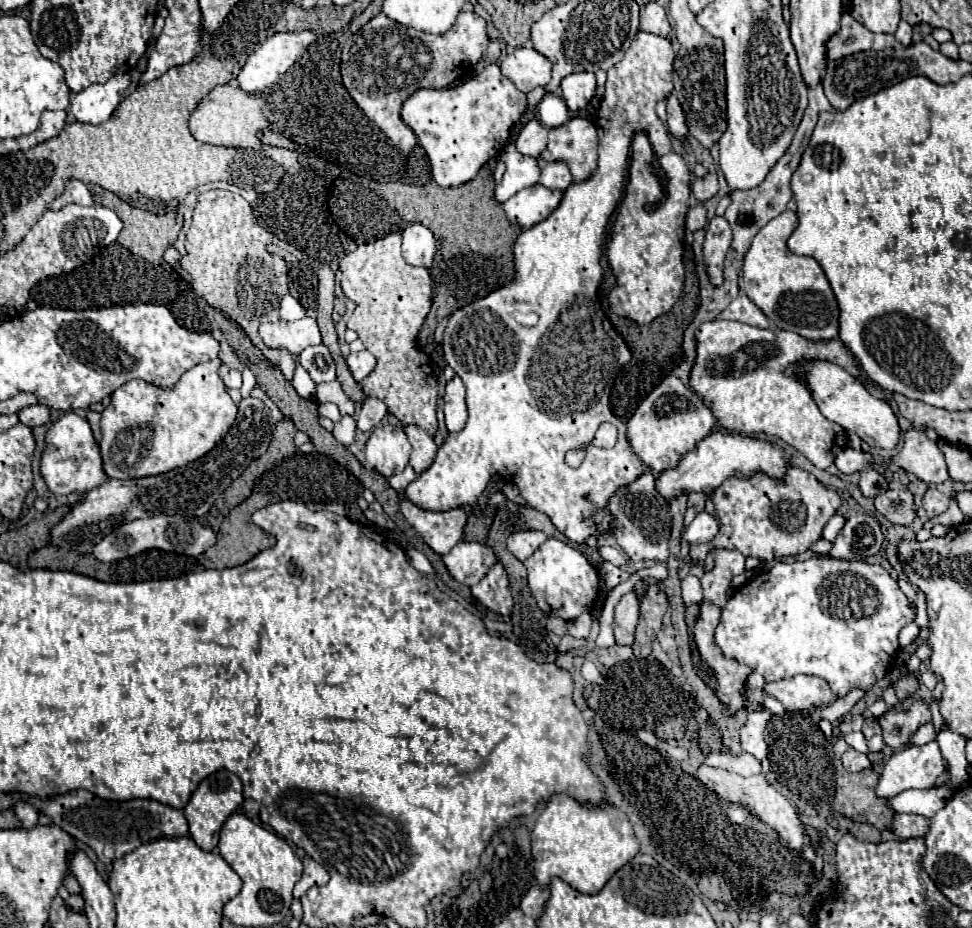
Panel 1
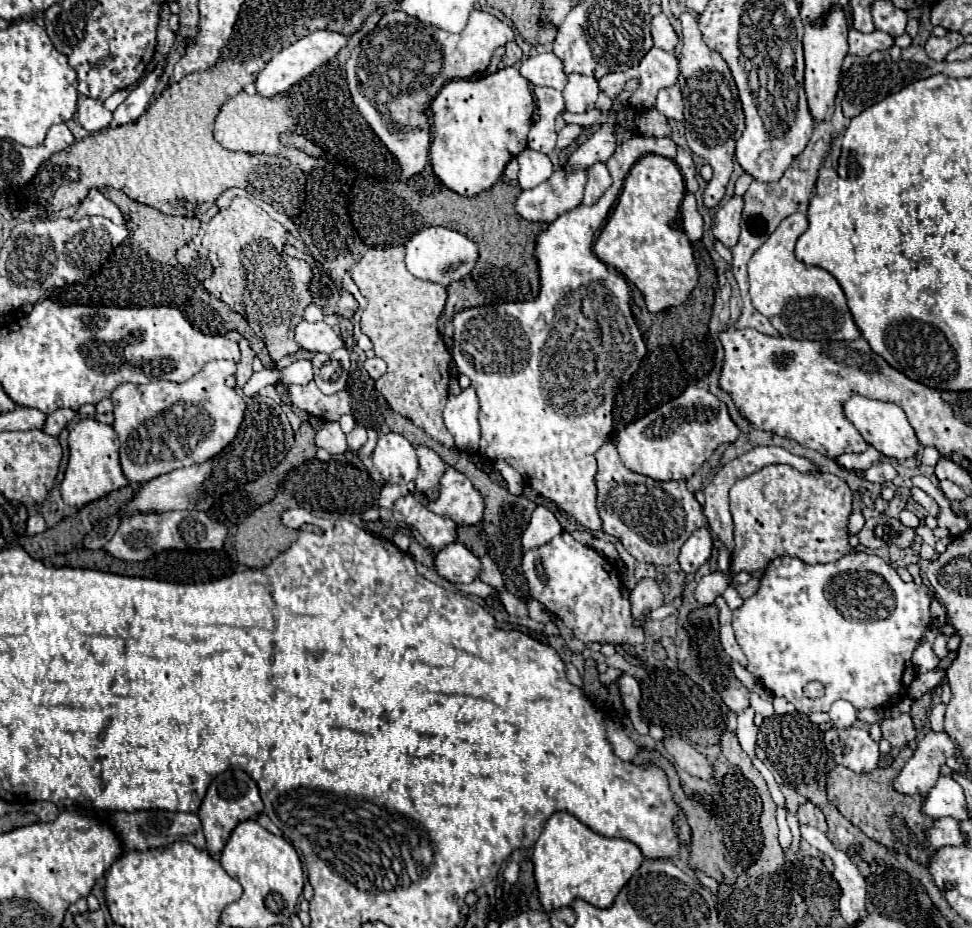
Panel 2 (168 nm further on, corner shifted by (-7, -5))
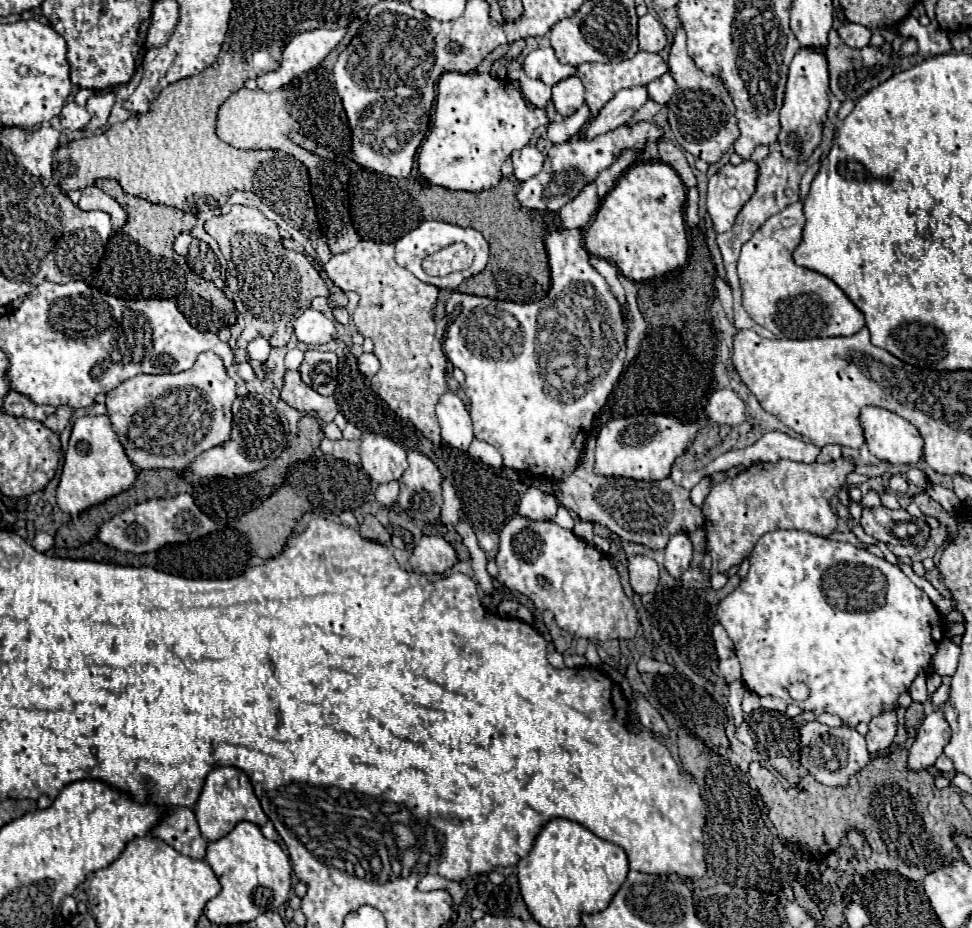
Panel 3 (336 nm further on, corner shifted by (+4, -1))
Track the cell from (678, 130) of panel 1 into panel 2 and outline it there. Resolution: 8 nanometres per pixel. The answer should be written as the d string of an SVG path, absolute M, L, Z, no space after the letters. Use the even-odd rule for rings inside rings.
M671 86L671 88L659 90L657 100L655 100L655 108L661 114L665 114L667 118L683 120L683 98L681 98L679 86Z

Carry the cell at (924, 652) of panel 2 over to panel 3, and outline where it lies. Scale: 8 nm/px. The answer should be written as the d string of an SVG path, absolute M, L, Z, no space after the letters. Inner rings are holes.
M924 670L924 672L920 672L918 676L916 676L916 680L912 682L912 686L910 686L910 696L912 696L912 700L914 702L926 702L928 700L928 692L926 692L926 676L928 676L928 672Z

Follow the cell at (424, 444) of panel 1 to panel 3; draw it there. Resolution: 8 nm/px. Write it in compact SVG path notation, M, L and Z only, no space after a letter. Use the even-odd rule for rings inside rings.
M410 450L408 470L400 478L398 504L410 518L418 522L438 520L442 504L440 482L442 474L436 468L436 464L422 452Z

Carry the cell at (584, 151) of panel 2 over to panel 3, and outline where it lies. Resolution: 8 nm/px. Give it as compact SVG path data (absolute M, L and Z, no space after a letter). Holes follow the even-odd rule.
M636 86L636 88L626 88L620 90L590 122L588 122L588 130L584 132L584 140L594 140L602 134L608 134L612 130L616 130L618 126L622 126L624 122L628 122L632 118L632 114L644 106L648 100L646 96L646 88L644 86Z

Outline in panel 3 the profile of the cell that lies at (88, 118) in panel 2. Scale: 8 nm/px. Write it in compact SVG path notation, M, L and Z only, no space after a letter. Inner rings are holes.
M68 98L68 102L62 108L62 126L68 130L82 130L90 122L90 112L86 106L80 106L74 102L74 98Z

